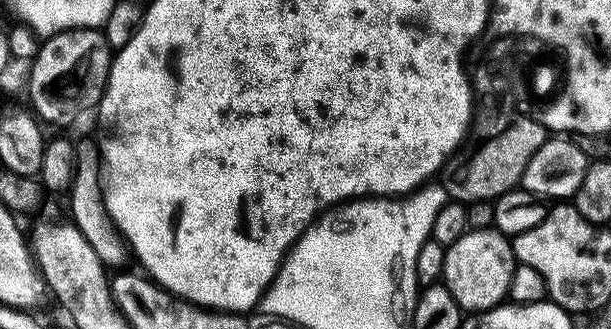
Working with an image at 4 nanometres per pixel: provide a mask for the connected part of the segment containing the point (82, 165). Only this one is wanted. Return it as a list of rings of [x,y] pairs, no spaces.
[[[93,137],[77,139],[76,169],[74,170],[74,180],[68,191],[71,214],[69,217],[72,219],[74,227],[84,236],[84,240],[88,240],[88,244],[92,244],[92,252],[96,252],[96,256],[100,256],[103,266],[122,268],[125,267],[122,265],[126,262],[126,254],[128,258],[128,246],[110,218],[110,214],[106,211],[106,205],[102,199],[103,185],[103,179],[100,177],[100,155],[97,141]]]

